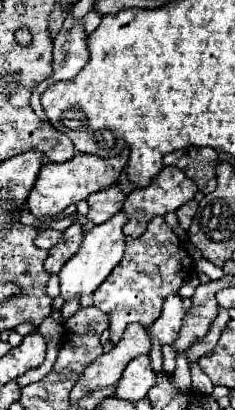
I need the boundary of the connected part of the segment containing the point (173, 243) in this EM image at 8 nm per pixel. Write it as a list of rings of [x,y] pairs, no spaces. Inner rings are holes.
[[[164,218],[150,220],[140,238],[126,238],[126,252],[122,262],[92,294],[94,306],[110,316],[110,342],[118,342],[128,324],[138,322],[150,326],[162,312],[168,294],[176,294],[180,284],[192,274],[192,256],[186,252],[178,236],[164,222]]]

